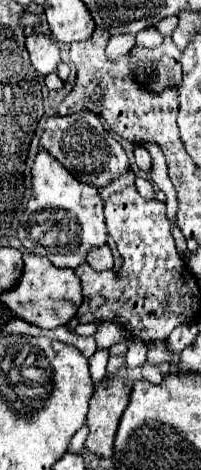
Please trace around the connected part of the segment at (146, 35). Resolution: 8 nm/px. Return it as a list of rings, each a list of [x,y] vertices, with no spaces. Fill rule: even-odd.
[[[146,28],[142,32],[136,34],[136,44],[138,46],[144,46],[144,48],[154,48],[154,46],[160,46],[162,44],[162,34],[156,30],[156,28]]]

